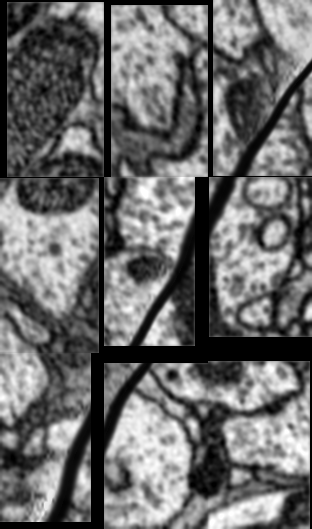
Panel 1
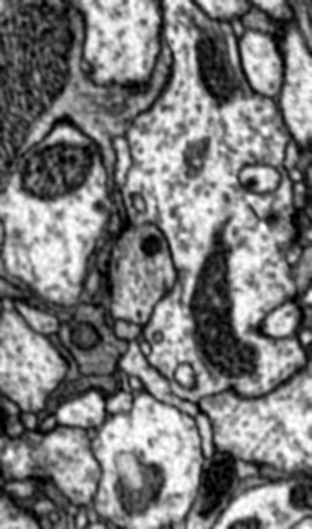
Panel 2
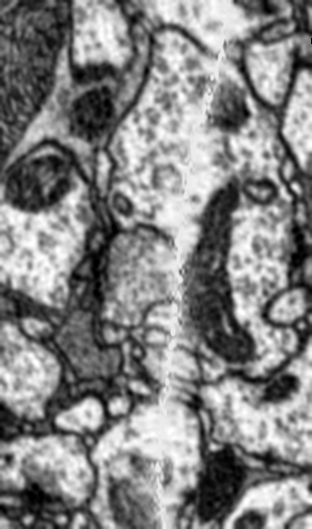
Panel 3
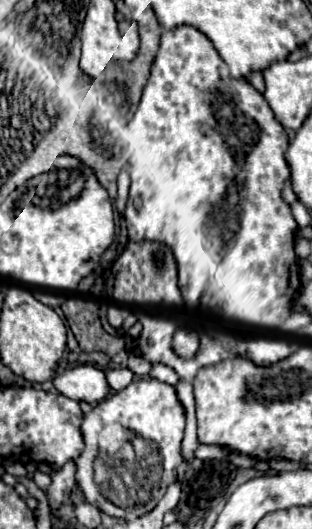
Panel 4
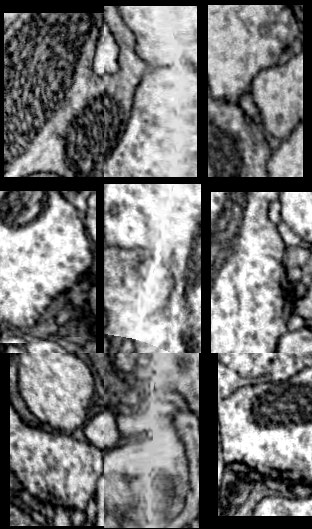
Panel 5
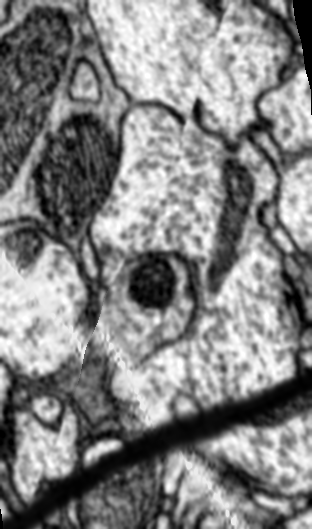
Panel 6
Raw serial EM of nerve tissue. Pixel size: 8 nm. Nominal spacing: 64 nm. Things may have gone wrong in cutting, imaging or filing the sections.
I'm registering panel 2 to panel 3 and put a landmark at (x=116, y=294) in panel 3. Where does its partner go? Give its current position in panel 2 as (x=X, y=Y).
(x=127, y=290)

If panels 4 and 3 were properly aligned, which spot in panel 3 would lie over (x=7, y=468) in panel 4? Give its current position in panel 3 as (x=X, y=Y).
(x=20, y=510)

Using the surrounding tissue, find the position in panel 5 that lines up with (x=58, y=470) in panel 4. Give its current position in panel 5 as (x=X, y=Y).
(x=82, y=517)

